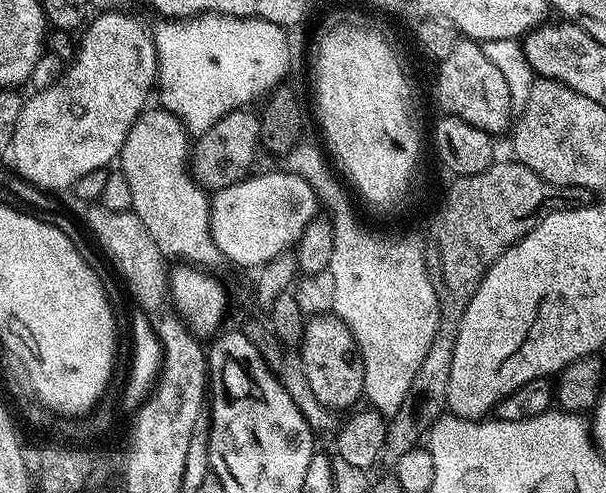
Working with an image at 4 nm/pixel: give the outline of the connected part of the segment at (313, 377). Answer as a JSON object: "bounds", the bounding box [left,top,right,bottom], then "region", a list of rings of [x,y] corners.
{"bounds":[298,314,364,410],"region":[[[335,314],[313,316],[304,325],[304,337],[298,347],[298,355],[306,382],[322,406],[331,410],[351,409],[364,396],[364,363],[360,357],[360,347],[356,345],[354,334]]]}

